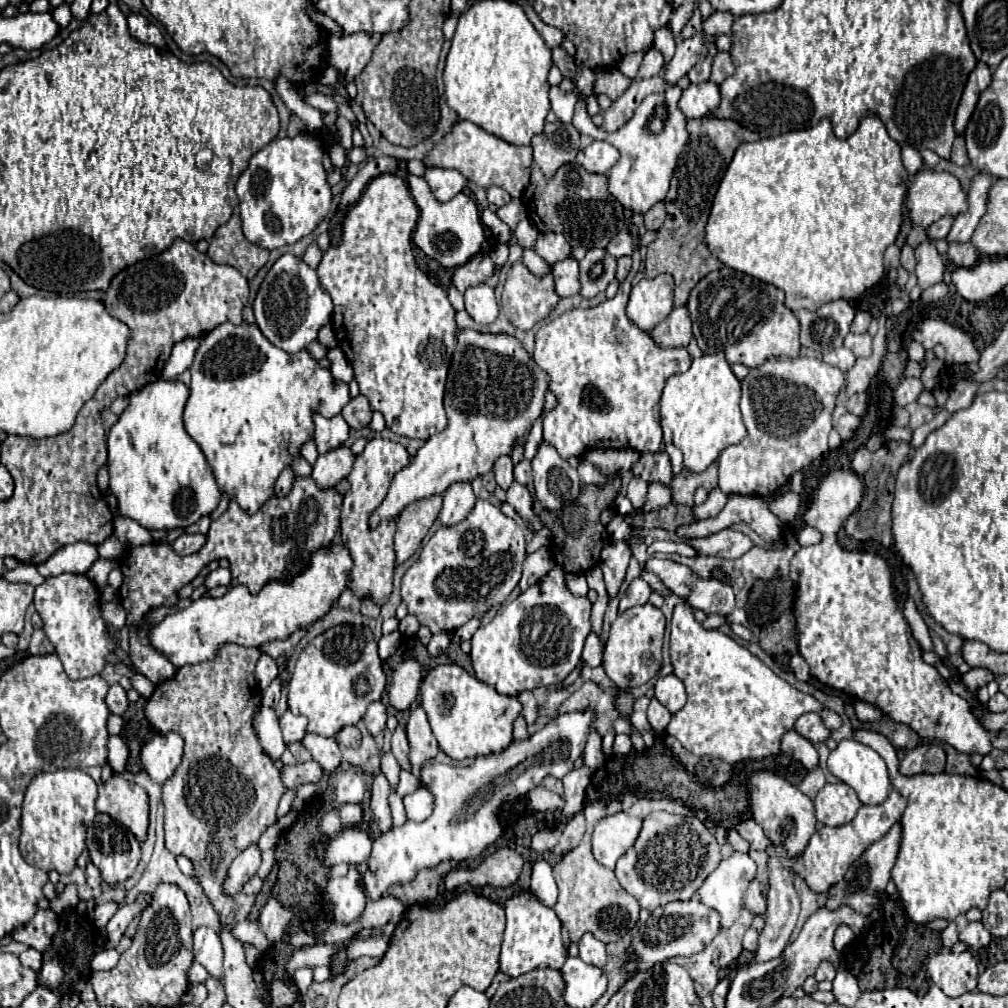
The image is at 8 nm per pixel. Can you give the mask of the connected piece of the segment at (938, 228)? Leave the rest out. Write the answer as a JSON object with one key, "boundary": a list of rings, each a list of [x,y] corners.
{"boundary":[[[944,216],[944,218],[940,218],[940,220],[934,222],[932,226],[928,226],[928,238],[930,238],[932,242],[936,242],[936,240],[940,240],[940,238],[946,238],[948,230],[952,228],[952,222],[954,222],[952,216]]]}

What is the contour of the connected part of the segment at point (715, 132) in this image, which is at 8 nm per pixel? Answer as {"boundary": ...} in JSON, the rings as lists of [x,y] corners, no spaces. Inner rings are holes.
{"boundary":[[[698,118],[688,120],[688,134],[690,140],[686,142],[678,166],[674,170],[674,178],[666,196],[666,222],[658,230],[658,238],[648,244],[648,254],[644,260],[646,276],[658,276],[658,274],[672,274],[676,280],[676,294],[674,294],[674,306],[682,306],[688,302],[690,290],[702,280],[708,272],[720,270],[724,264],[712,256],[712,252],[706,246],[706,224],[712,208],[714,194],[718,190],[718,184],[730,166],[730,160],[736,152],[736,148],[744,142],[754,142],[760,136],[756,132],[750,132],[742,128],[734,120],[724,118]]]}

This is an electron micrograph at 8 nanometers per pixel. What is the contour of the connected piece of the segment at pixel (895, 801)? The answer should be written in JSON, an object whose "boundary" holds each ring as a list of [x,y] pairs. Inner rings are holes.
{"boundary":[[[892,790],[890,796],[882,804],[876,804],[876,806],[864,804],[852,822],[836,826],[836,828],[820,826],[818,832],[812,836],[806,852],[802,854],[804,880],[808,882],[808,886],[814,892],[826,892],[832,884],[836,884],[846,874],[850,864],[858,860],[858,856],[862,856],[862,852],[872,842],[880,840],[902,818],[904,810],[906,810],[906,798],[902,798],[896,790]]]}

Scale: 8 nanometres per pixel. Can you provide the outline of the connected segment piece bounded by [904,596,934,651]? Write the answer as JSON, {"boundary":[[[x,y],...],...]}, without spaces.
{"boundary":[[[908,596],[906,602],[904,602],[904,616],[906,616],[906,620],[912,630],[912,635],[920,644],[922,650],[933,651],[934,646],[928,626],[925,621],[920,618],[920,614],[916,612],[916,606],[914,606],[914,602],[912,602],[910,596]]]}

